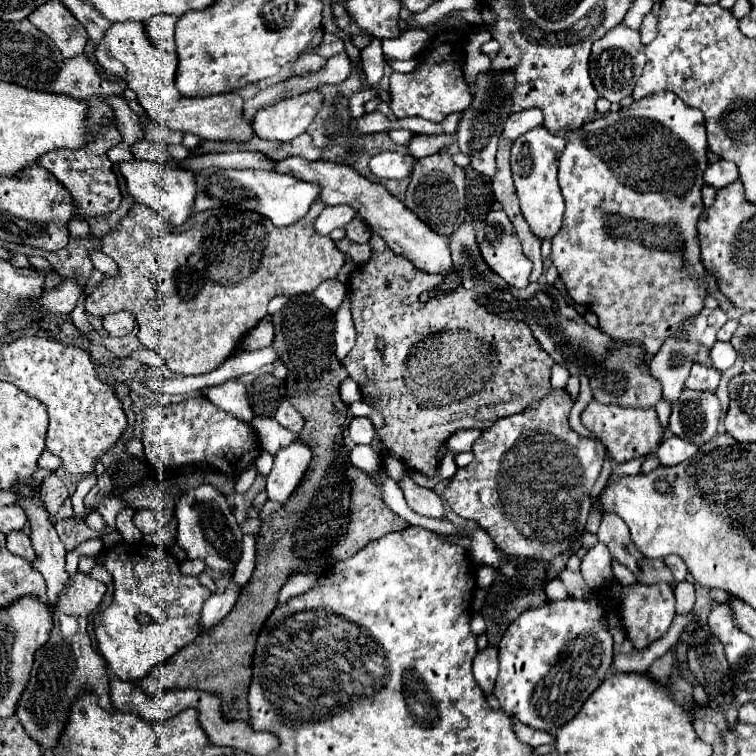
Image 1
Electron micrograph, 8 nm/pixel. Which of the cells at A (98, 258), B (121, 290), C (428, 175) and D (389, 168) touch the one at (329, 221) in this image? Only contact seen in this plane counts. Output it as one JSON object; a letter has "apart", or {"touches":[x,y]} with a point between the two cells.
{"A":"apart","B":{"touches":[320,213]},"C":"apart","D":"apart"}

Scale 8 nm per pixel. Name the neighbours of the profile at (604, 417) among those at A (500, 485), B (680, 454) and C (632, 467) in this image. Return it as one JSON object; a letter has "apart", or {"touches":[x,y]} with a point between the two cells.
{"A":{"touches":[601,443]},"B":{"touches":[660,443]},"C":{"touches":[630,459]}}

